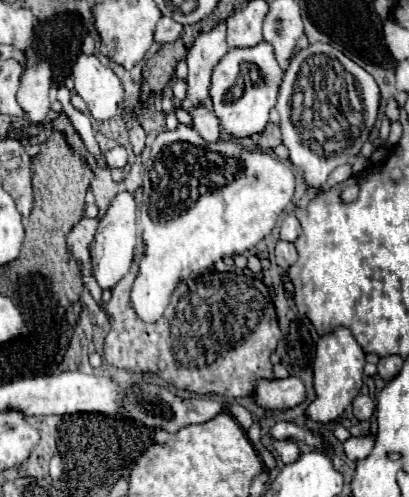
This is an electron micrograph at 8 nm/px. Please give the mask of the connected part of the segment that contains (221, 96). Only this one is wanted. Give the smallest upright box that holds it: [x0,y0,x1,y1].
[210,42,284,138]

